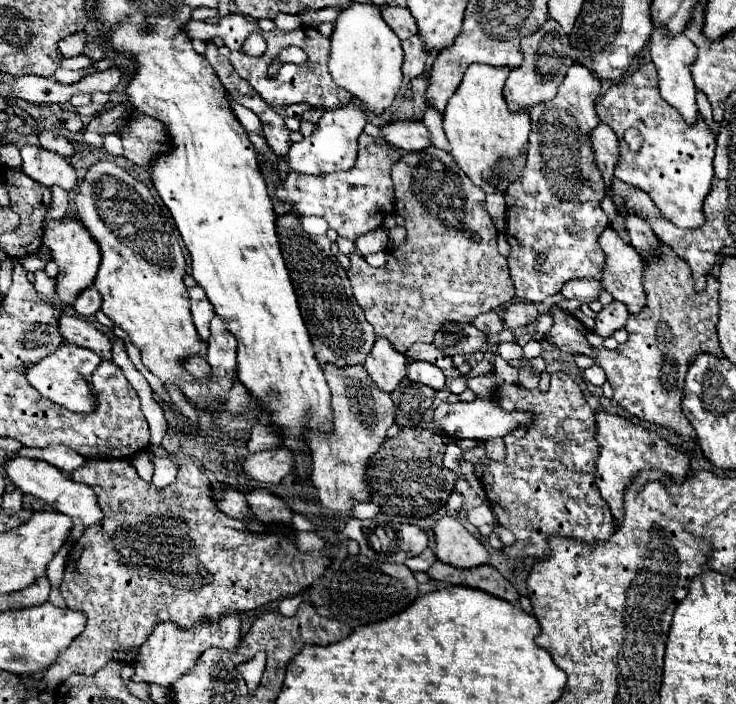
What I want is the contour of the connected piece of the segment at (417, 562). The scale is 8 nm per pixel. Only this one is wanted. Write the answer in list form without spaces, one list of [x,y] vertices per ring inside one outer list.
[[[424,549],[418,557],[410,557],[410,561],[406,561],[406,567],[412,571],[426,571],[434,561],[436,555],[432,553],[432,549]]]

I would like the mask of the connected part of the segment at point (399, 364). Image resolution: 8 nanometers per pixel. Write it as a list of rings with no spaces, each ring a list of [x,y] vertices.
[[[380,337],[376,339],[370,355],[366,357],[364,369],[382,391],[392,393],[406,377],[406,357]]]

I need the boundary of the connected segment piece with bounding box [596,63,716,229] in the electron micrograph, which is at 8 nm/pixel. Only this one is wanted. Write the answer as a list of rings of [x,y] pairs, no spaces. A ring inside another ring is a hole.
[[[652,63],[642,65],[640,71],[636,71],[634,75],[630,75],[628,81],[624,83],[616,83],[612,85],[604,97],[598,101],[596,105],[598,117],[602,123],[606,123],[618,137],[620,137],[620,163],[616,167],[616,179],[638,187],[642,191],[646,191],[650,195],[650,199],[654,201],[654,205],[660,209],[660,213],[672,221],[674,225],[678,225],[680,229],[698,229],[704,223],[704,213],[702,213],[702,205],[704,199],[710,191],[710,183],[714,177],[714,169],[712,169],[712,159],[714,159],[714,149],[716,149],[716,137],[714,133],[706,127],[706,123],[702,119],[698,119],[696,125],[686,125],[684,119],[680,117],[680,113],[668,105],[666,101],[662,101],[660,93],[658,93],[658,79],[656,79],[656,67]],[[636,127],[642,135],[644,135],[644,145],[640,151],[630,151],[624,137],[624,131]]]

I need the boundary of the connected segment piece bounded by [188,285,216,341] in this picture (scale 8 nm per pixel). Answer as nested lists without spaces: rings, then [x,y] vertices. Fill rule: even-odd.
[[[196,285],[196,287],[190,287],[188,289],[188,295],[190,295],[190,303],[192,303],[192,315],[194,315],[194,325],[198,329],[198,335],[208,341],[210,337],[210,321],[212,317],[216,315],[214,313],[214,307],[210,305],[210,301],[206,301],[206,293],[202,293],[202,287]]]

